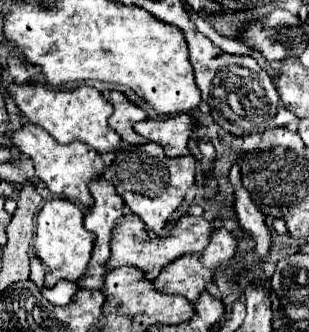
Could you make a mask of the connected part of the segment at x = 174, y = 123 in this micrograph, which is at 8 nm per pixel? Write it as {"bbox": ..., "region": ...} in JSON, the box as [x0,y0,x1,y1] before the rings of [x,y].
{"bbox":[134,114,198,158],"region":[[[176,114],[166,120],[142,120],[134,130],[150,142],[160,142],[168,158],[184,156],[190,136],[196,132],[198,122],[190,114]]]}

